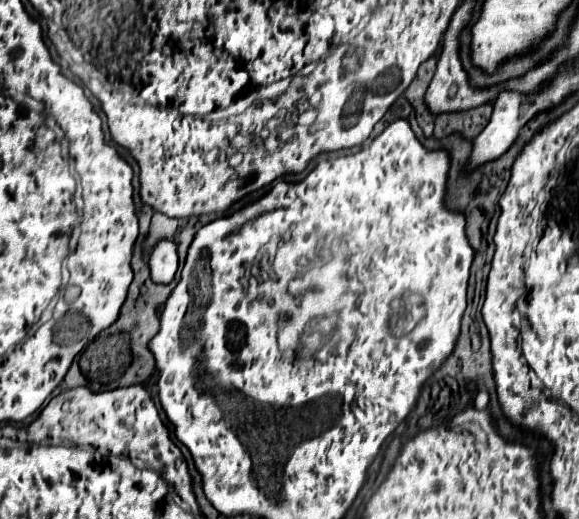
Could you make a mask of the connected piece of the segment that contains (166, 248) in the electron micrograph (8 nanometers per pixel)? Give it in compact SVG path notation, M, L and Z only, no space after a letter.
M159 241L151 253L149 267L151 267L151 279L155 283L161 283L161 285L171 283L179 267L177 245L173 241Z

